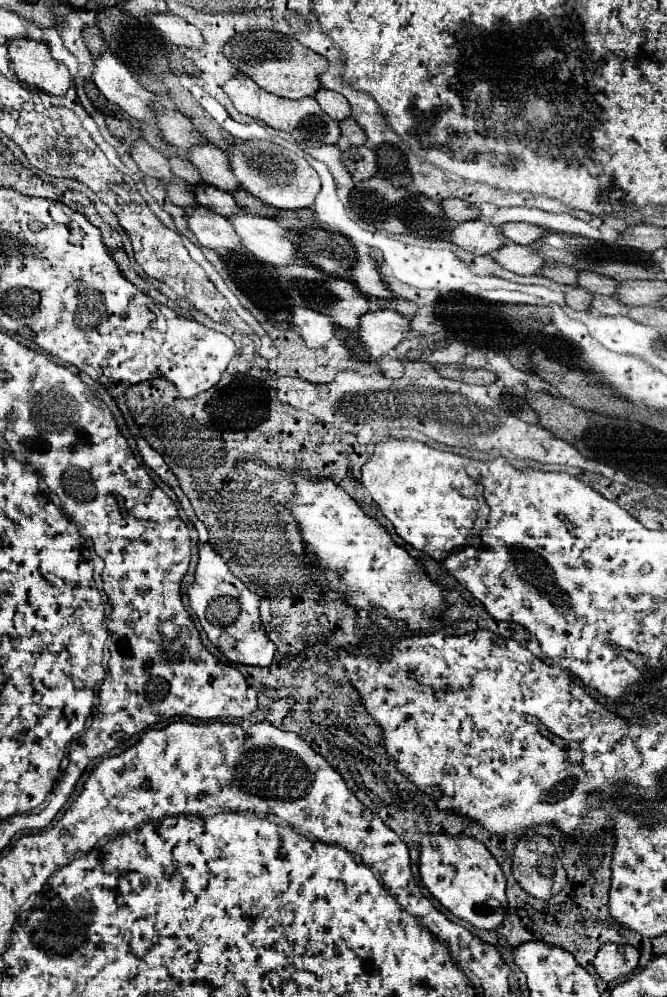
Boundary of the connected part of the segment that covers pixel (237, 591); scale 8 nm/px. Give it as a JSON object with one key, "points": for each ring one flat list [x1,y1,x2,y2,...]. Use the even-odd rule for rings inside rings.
{"points":[[200,541,198,558,194,583,188,587,188,599,208,639,232,663,268,667,272,663,276,645,268,639,264,625,260,621,260,615,258,615,260,597,252,593,240,579,234,581,234,575,230,573,226,561,214,551,208,541]]}

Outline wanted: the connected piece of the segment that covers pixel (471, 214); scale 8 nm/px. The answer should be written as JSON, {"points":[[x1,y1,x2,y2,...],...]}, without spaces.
{"points":[[446,199,446,201,442,201,442,209,448,217,452,217,458,223,476,221,480,215,480,209,464,199]]}

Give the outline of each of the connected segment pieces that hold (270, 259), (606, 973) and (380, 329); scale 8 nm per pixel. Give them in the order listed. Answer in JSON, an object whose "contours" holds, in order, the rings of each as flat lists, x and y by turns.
{"contours":[[[240,213,230,219,236,233,260,261,274,267,288,267,296,261,296,247,290,241,288,231,274,219]],[[604,943,600,951,596,953,594,967,596,973,606,981,614,981,618,977,624,977,632,973,638,965,640,953,632,945,616,945,616,943]],[[380,309,380,311,368,311,364,317,360,317,360,343,368,347,368,353,374,361,384,357,388,351,392,351,402,339,410,335,410,319,392,311,392,309]]]}

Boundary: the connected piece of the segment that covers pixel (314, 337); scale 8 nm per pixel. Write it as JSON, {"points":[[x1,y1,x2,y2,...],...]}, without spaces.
{"points":[[294,307,292,309,292,323,294,323,298,335,312,349,326,347,326,343,336,335,334,321,330,317,326,317,324,313,316,313,312,309]]}

